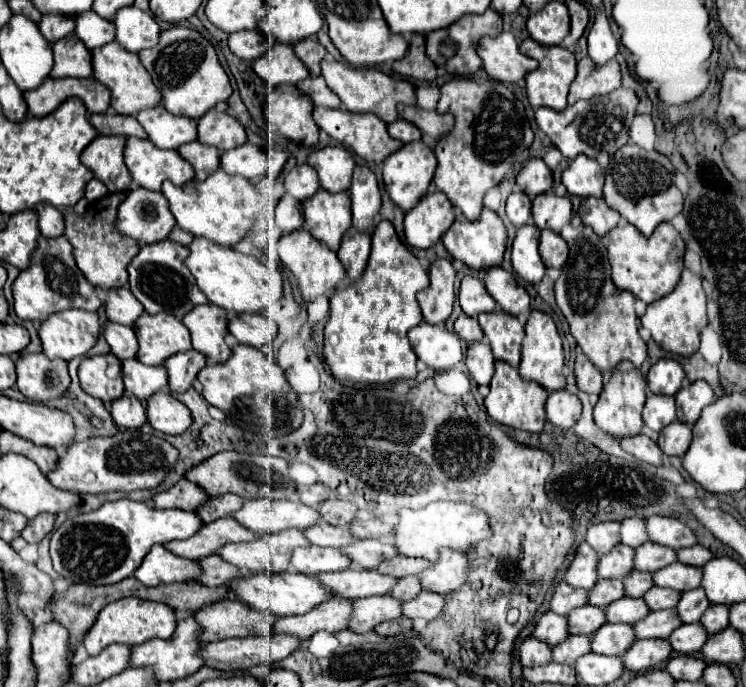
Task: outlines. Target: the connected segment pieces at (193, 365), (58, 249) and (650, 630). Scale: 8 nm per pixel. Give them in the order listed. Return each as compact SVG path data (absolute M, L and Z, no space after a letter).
M194 349L176 353L164 361L168 369L168 387L174 393L184 393L192 381L196 379L198 371L206 365L206 357Z
M62 235L56 239L38 237L38 247L30 257L30 265L20 271L14 285L14 311L20 319L30 321L44 321L48 315L64 311L64 309L84 309L84 311L98 311L102 301L96 297L94 287L88 279L80 273L72 257L72 245Z
M674 609L666 611L650 611L642 621L634 623L634 633L636 639L650 639L650 637L660 637L666 639L672 629L676 629L682 621L676 617Z

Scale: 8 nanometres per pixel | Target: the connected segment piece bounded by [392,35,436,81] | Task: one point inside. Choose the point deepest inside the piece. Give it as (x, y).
(415, 65)

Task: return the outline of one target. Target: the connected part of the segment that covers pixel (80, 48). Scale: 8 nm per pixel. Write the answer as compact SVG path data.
M74 33L52 43L52 51L54 51L54 67L50 75L54 79L92 75L92 55Z

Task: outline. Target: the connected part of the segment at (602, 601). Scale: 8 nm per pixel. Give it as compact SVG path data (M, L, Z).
M598 579L596 585L588 591L588 603L596 607L606 607L610 601L616 601L624 595L624 587L620 579Z

